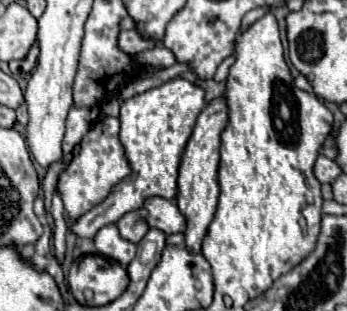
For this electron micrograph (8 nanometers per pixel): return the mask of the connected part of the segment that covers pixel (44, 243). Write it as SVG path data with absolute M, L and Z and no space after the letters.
M46 224L46 226L44 226L44 234L40 236L40 240L38 240L38 242L36 242L36 246L34 246L36 254L44 256L44 254L48 254L48 252L50 252L50 236L52 236L52 230L50 230L50 226Z

